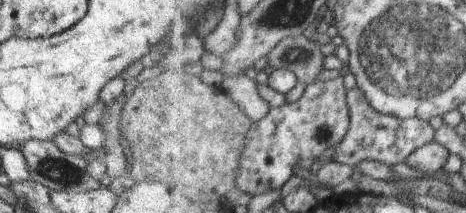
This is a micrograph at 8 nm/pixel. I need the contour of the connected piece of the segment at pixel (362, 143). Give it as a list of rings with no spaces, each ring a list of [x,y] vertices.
[[[358,86],[348,90],[347,102],[350,107],[350,130],[346,138],[335,148],[332,158],[335,162],[341,162],[354,169],[364,160],[377,161],[393,167],[401,162],[406,163],[411,154],[435,140],[435,130],[428,121],[381,114],[369,104],[369,100]]]

